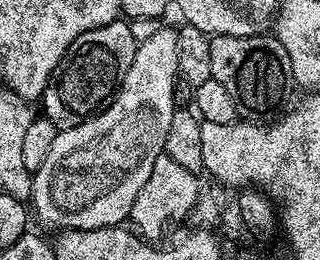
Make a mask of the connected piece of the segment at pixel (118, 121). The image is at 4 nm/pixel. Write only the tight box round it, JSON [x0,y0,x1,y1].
[30,29,180,231]

